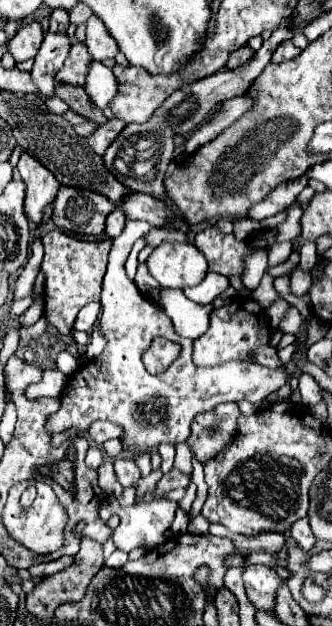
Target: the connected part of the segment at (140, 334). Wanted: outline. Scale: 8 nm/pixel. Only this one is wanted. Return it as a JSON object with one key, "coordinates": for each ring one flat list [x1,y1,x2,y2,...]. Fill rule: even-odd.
{"coordinates":[[127,221,123,233,113,239,101,291,101,325,109,343,99,357,81,363,81,367,77,367,77,371,67,377,65,389,61,393,61,407,45,423,45,429,51,435,69,427,77,429,79,435,85,435,93,421,107,419,123,429,123,451,131,455,151,453,161,443,183,443,191,433,189,427,197,413,227,401,251,401,257,405,287,381,285,367,269,369,249,361,229,361,213,369,199,369,193,365,191,339,177,335,167,313,151,299,147,299,125,275,125,261,133,243,149,229,151,227,145,221],[159,335,179,343,183,351,167,371,151,375,147,373,141,355]]}

